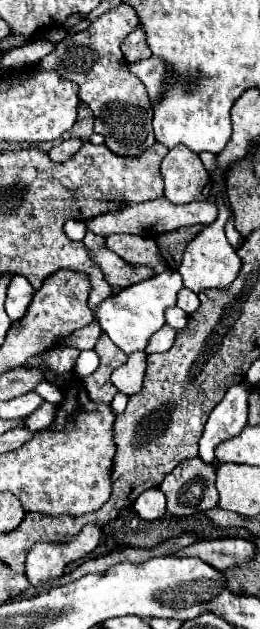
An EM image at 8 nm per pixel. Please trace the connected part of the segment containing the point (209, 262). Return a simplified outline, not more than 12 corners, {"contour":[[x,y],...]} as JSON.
{"contour":[[230,209],[218,219],[186,247],[178,273],[184,287],[228,287],[240,257],[224,235]]}

